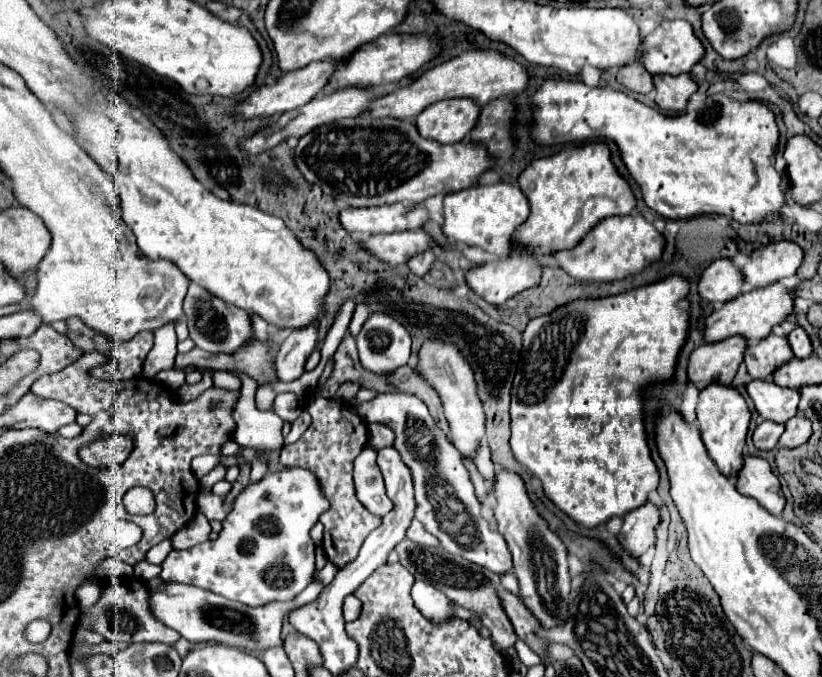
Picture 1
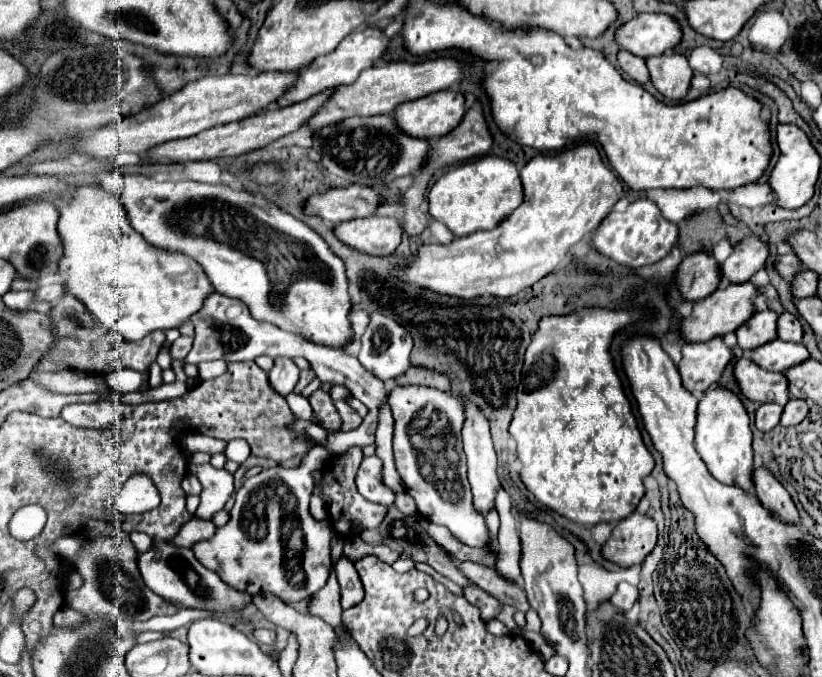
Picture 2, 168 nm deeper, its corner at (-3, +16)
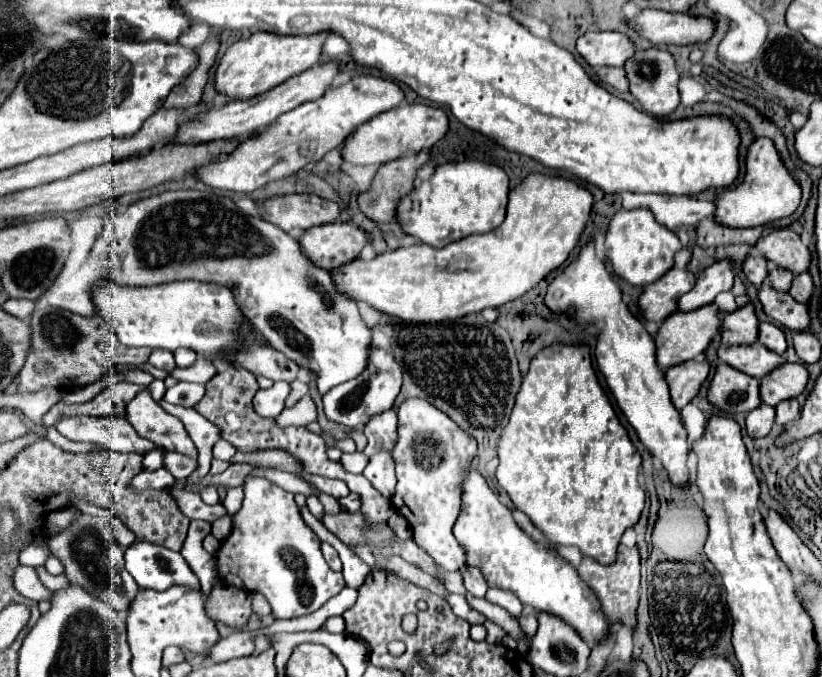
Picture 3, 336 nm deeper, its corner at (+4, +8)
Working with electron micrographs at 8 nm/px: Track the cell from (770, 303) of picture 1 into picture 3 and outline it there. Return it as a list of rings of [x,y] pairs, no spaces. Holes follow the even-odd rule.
[[[707,304],[705,308],[697,308],[693,312],[673,312],[671,316],[667,316],[659,332],[655,334],[659,370],[681,364],[685,360],[693,360],[699,354],[703,354],[713,336],[719,332],[719,326],[721,326],[721,312],[717,310],[715,304]]]

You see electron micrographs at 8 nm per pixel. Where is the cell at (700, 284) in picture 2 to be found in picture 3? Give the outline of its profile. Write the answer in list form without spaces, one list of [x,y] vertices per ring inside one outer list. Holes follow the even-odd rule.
[[[671,268],[663,278],[649,284],[639,296],[639,308],[651,322],[661,324],[677,310],[677,300],[695,284],[695,274],[681,268]]]

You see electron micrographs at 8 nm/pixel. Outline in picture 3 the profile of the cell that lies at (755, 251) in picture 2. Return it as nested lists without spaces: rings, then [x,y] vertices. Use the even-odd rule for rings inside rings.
[[[731,260],[715,262],[709,268],[705,268],[697,276],[695,286],[685,296],[679,298],[677,310],[687,312],[687,310],[701,308],[705,304],[711,304],[713,298],[719,292],[731,290],[731,286],[733,286],[733,266],[731,266]]]

